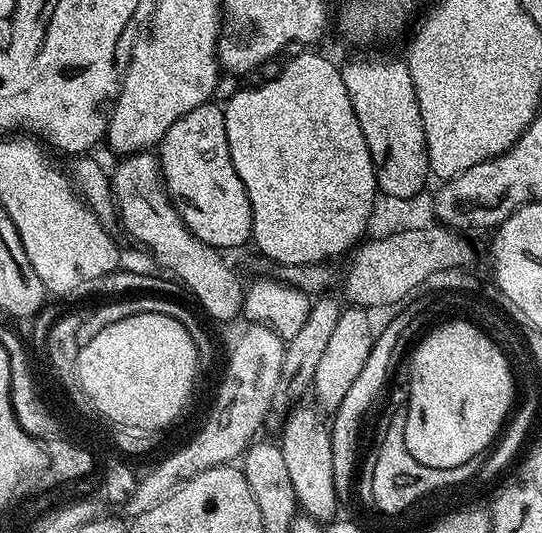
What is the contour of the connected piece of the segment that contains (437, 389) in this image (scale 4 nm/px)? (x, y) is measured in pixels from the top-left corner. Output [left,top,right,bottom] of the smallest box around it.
[404,320,516,464]

